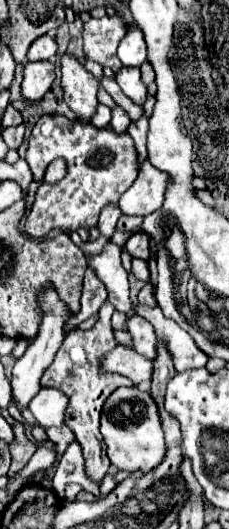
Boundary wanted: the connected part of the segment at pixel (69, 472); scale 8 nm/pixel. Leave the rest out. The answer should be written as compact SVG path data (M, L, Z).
M74 440L72 444L68 444L66 452L62 454L60 458L60 464L58 464L58 470L52 478L52 488L54 492L58 492L60 500L64 500L64 488L66 484L80 484L86 492L92 492L94 496L98 496L98 484L86 474L86 468L84 468L84 456L82 456L82 448L78 444L78 440Z

